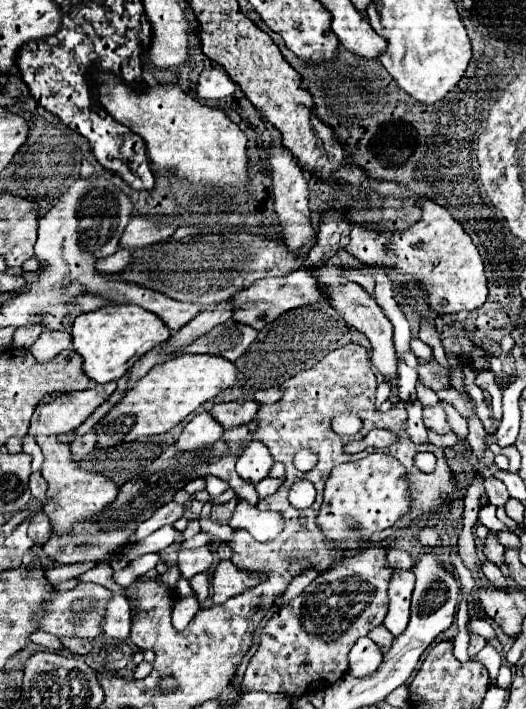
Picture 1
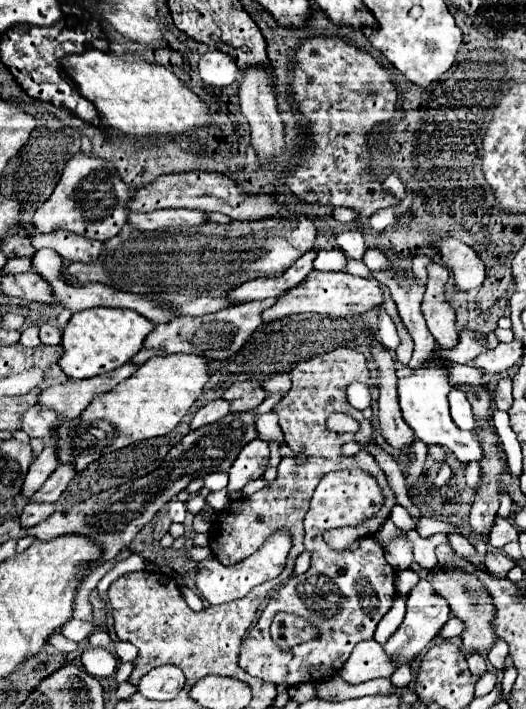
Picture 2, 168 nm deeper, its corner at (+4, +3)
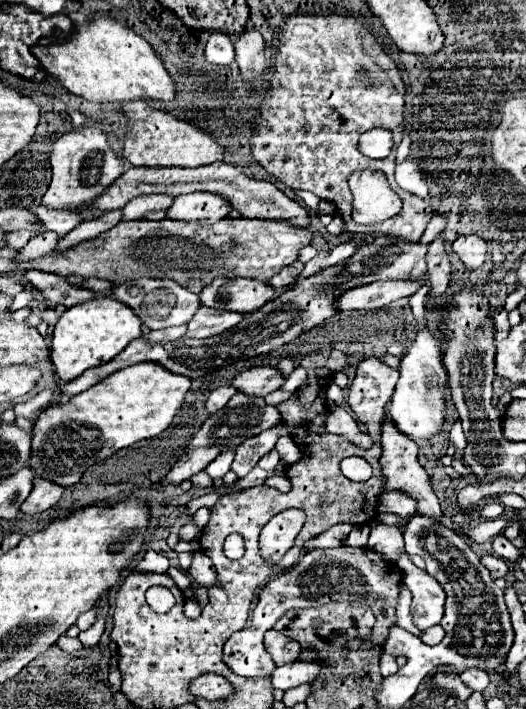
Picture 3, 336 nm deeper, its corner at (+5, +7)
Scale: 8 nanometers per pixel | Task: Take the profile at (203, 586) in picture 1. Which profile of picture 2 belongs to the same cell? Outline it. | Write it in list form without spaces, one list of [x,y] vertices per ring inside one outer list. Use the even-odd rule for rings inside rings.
[[[181,588],[181,594],[183,594],[183,598],[185,598],[185,602],[189,604],[191,610],[203,610],[203,602],[201,602],[201,598],[193,590]]]

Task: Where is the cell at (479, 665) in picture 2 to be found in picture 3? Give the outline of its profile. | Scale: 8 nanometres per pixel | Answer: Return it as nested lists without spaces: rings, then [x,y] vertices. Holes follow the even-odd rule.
[[[468,668],[468,670],[464,670],[460,674],[460,678],[472,690],[484,690],[488,686],[488,682],[490,682],[488,672],[486,670],[480,670],[480,668]]]

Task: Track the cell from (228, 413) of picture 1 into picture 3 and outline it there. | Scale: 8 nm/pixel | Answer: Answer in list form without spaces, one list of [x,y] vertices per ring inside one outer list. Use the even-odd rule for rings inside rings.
[[[256,366],[238,374],[230,384],[246,396],[266,396],[284,384],[284,376],[276,368]]]

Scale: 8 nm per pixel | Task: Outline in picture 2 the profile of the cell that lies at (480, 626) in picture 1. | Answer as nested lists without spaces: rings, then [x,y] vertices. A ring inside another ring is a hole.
[[[451,616],[451,618],[447,620],[447,624],[441,628],[441,632],[439,632],[439,638],[443,638],[443,640],[459,638],[459,634],[461,634],[461,632],[463,632],[463,622],[461,622],[459,618]]]

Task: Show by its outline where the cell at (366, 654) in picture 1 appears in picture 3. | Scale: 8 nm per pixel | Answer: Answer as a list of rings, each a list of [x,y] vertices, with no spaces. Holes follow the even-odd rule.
[[[384,652],[384,654],[380,656],[380,674],[382,674],[382,676],[390,676],[390,674],[394,674],[396,670],[398,670],[396,658]]]

